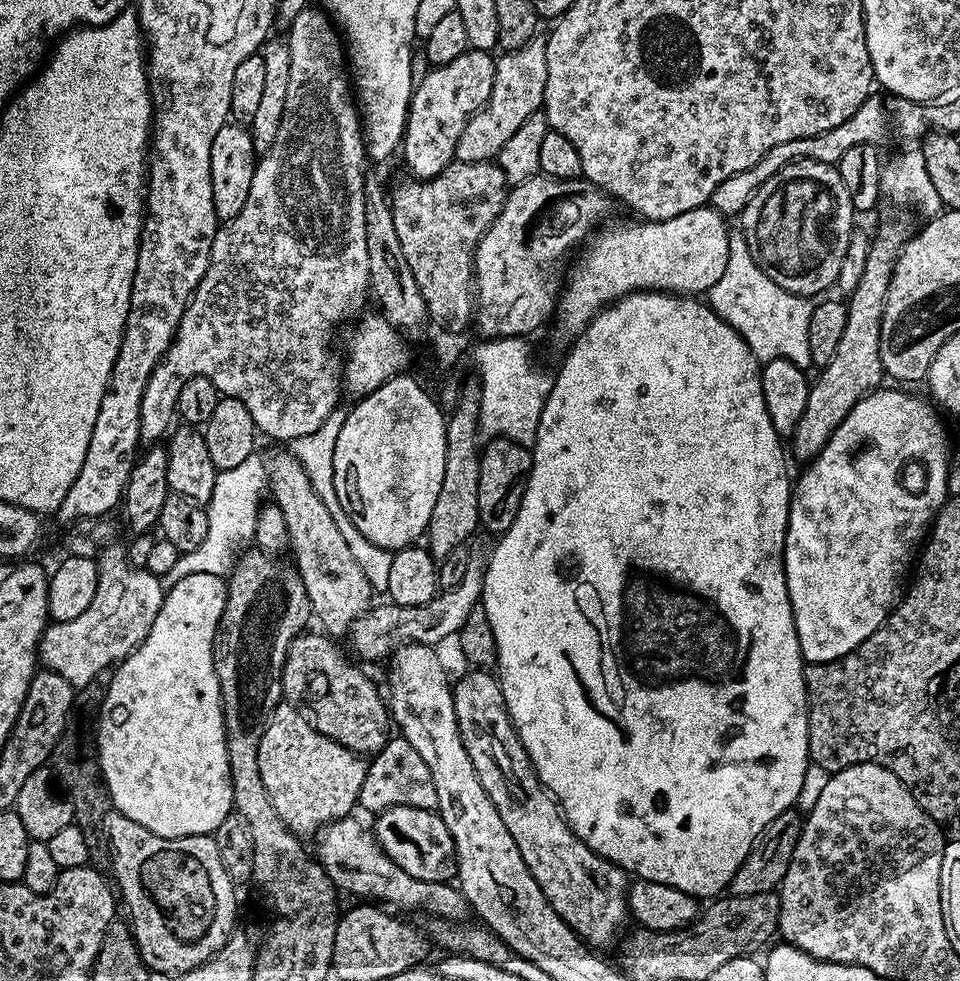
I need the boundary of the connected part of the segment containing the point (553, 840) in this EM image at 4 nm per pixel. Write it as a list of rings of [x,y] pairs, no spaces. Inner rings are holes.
[[[488,670],[468,671],[472,672],[466,673],[460,681],[458,679],[455,681],[452,697],[456,703],[458,730],[462,734],[466,754],[470,754],[470,762],[474,762],[474,770],[478,774],[478,782],[482,782],[482,790],[486,790],[490,802],[494,802],[494,810],[498,810],[506,830],[510,830],[510,838],[514,838],[515,844],[518,845],[518,854],[522,854],[522,862],[526,862],[530,874],[534,874],[534,882],[538,882],[550,906],[554,906],[554,910],[576,931],[577,936],[589,948],[604,950],[600,948],[608,948],[612,943],[613,947],[618,937],[625,931],[624,923],[630,920],[629,873],[625,872],[619,864],[614,864],[611,860],[603,860],[597,852],[591,852],[572,833],[572,826],[565,820],[560,805],[552,799],[551,792],[537,778],[534,766],[518,738],[515,726],[512,725],[512,719],[508,717],[499,679]]]

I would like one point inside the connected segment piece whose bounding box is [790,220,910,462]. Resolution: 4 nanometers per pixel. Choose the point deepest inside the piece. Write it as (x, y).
(856, 369)

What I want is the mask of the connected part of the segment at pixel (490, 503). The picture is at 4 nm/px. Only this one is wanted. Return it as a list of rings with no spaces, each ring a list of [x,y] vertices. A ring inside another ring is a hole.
[[[504,436],[489,439],[483,445],[478,474],[478,514],[483,531],[502,534],[514,526],[514,518],[518,518],[518,506],[522,506],[522,498],[526,494],[531,469],[532,454],[525,445],[507,440]]]

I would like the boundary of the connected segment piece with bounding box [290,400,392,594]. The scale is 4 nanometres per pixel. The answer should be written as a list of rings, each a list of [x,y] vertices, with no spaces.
[[[342,400],[336,405],[336,408],[330,412],[326,418],[326,422],[322,422],[322,426],[314,434],[306,434],[301,440],[291,441],[290,451],[300,460],[305,468],[306,474],[312,483],[314,490],[321,496],[322,502],[330,510],[334,520],[338,524],[339,530],[342,532],[344,539],[353,557],[357,559],[358,565],[362,566],[362,571],[369,579],[370,586],[380,594],[387,593],[388,583],[390,582],[390,562],[392,561],[392,552],[386,549],[379,548],[369,538],[363,536],[362,531],[354,526],[354,522],[344,512],[344,508],[336,496],[334,478],[332,471],[334,470],[334,448],[338,439],[338,432],[342,428],[342,424],[348,418],[353,405],[346,400]]]

